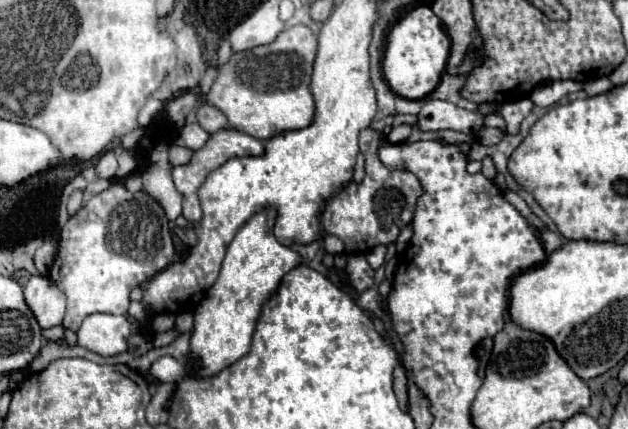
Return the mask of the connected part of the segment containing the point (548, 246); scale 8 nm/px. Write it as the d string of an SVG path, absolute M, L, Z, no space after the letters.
M540 229L540 237L542 237L542 243L544 243L544 249L546 249L546 253L552 253L552 251L556 251L558 247L560 247L560 239L558 239L558 235L554 235L552 231L548 231L548 229Z

